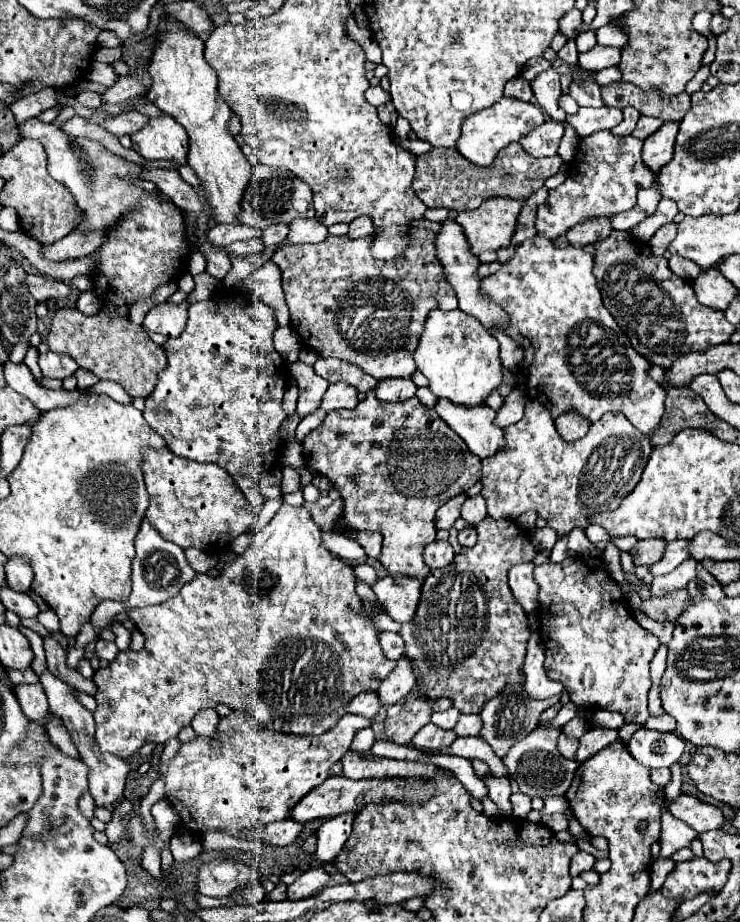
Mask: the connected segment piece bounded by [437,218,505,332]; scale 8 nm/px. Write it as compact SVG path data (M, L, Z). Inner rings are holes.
M447 218L443 224L443 230L441 234L437 236L437 256L445 268L445 276L449 280L449 284L453 284L453 290L459 298L459 308L471 316L475 316L477 320L481 320L481 324L491 332L491 326L499 326L503 328L505 326L505 312L501 312L495 304L489 304L489 300L485 300L485 296L481 296L477 292L477 286L479 286L479 278L475 276L477 272L477 266L479 266L479 258L475 258L473 254L469 254L469 248L467 248L467 240L465 240L465 234L461 232L461 226L457 226L455 220Z

